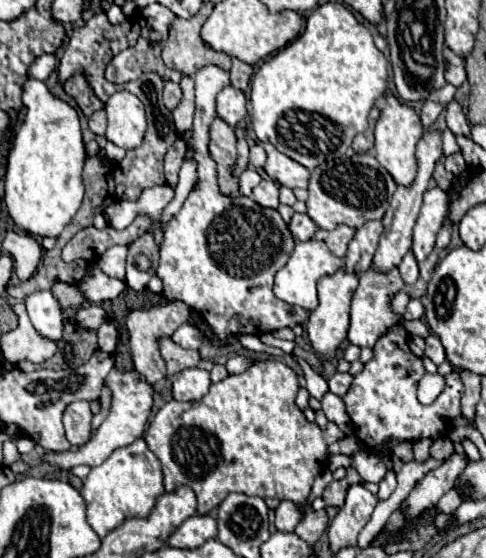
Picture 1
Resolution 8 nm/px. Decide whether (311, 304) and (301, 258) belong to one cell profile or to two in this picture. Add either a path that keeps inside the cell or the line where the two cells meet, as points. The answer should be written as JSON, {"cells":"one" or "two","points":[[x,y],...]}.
{"cells":"one","points":[[299,281]]}

